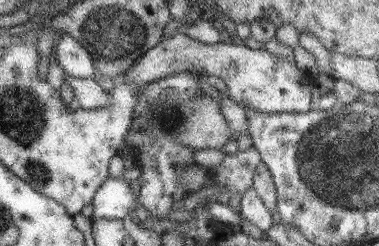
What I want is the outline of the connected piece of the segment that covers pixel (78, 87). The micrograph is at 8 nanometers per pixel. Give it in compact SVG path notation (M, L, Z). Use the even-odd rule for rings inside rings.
M64 74L62 82L71 88L72 99L77 100L78 108L85 112L106 107L115 97L113 91L105 93L92 78L75 78Z

